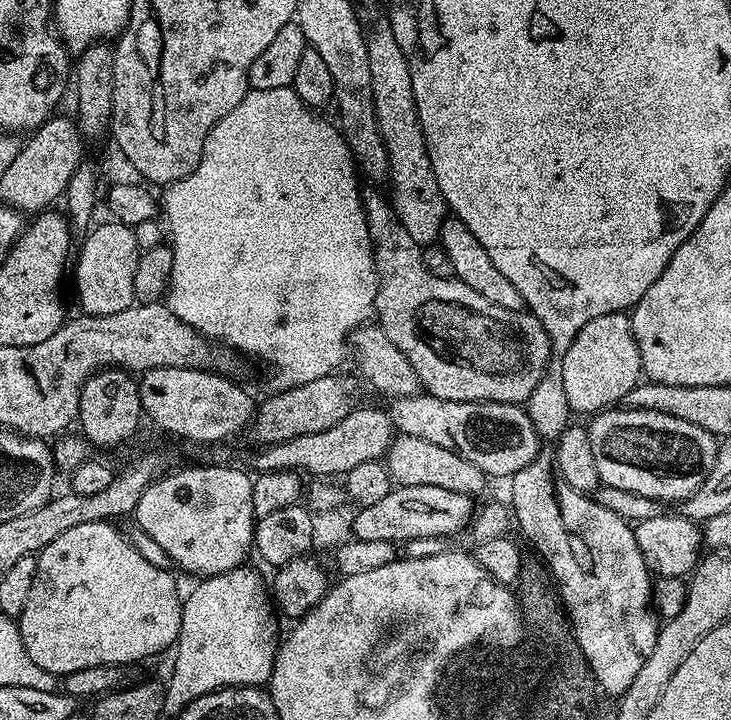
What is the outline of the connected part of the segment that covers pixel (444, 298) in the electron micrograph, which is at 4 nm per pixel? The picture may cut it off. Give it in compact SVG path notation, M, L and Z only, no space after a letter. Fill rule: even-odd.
M368 186L363 189L362 203L364 217L368 223L368 233L372 243L372 254L376 258L376 307L375 319L380 329L402 350L406 362L414 366L420 387L429 396L454 402L478 402L493 400L507 404L523 405L542 381L550 358L550 339L542 322L531 312L525 310L506 310L506 306L494 306L486 302L478 290L470 290L462 281L447 275L435 276L424 261L421 245L406 232L406 227L396 216L396 210L389 199L379 192L379 187Z

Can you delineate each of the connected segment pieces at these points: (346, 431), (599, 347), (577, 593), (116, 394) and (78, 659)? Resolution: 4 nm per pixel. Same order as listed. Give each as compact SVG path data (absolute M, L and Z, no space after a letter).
M353 408L338 426L330 426L330 430L322 430L322 434L302 434L302 438L290 438L286 442L269 444L261 447L260 452L252 456L252 464L257 473L263 472L309 472L316 478L340 478L344 473L354 470L354 466L362 466L362 462L380 460L387 457L394 439L392 420L382 408Z
M615 312L602 318L594 318L594 322L586 322L586 326L578 330L576 339L570 342L570 350L566 351L564 360L563 385L573 413L595 414L619 405L626 398L626 394L630 394L630 390L634 390L634 386L642 380L638 342L634 338L631 315Z
M548 448L541 449L535 456L529 466L524 466L522 470L515 473L510 478L510 508L514 515L514 520L518 522L518 526L523 536L540 552L540 557L549 568L550 574L557 586L558 594L561 598L561 603L565 606L566 614L569 618L569 623L572 629L572 634L577 644L577 647L587 658L587 662L591 667L592 673L595 674L599 689L618 698L622 696L630 688L630 684L634 682L634 677L642 668L644 662L649 658L650 653L654 650L654 643L657 642L659 633L660 620L656 616L652 606L652 572L648 569L647 562L642 556L642 552L638 546L635 529L629 524L629 521L624 520L621 516L614 514L608 507L604 507L597 499L586 495L583 492L574 490L569 486L555 470L555 455Z
M101 368L82 386L78 428L89 445L116 448L140 428L142 409L137 381L123 368Z
M99 520L98 522L82 522L82 526L73 526L66 534L58 534L50 546L46 546L36 556L36 577L30 590L30 598L26 598L26 610L18 617L22 642L26 646L26 654L42 666L42 670L54 673L58 678L70 674L74 670L86 670L90 666L125 666L135 660L144 660L147 656L156 656L163 648L171 649L176 644L180 632L180 611L182 592L176 589L173 573L166 569L158 569L153 563L146 562L138 550L128 541L123 531L116 529L115 523Z

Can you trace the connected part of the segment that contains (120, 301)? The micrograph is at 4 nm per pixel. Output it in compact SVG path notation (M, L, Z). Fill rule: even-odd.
M97 223L82 240L78 248L78 255L74 260L74 268L76 264L76 296L80 299L81 306L84 307L81 309L89 316L118 314L122 310L131 308L136 298L134 294L134 270L138 270L138 258L142 251L138 232L135 227L127 224L111 223L100 225Z

